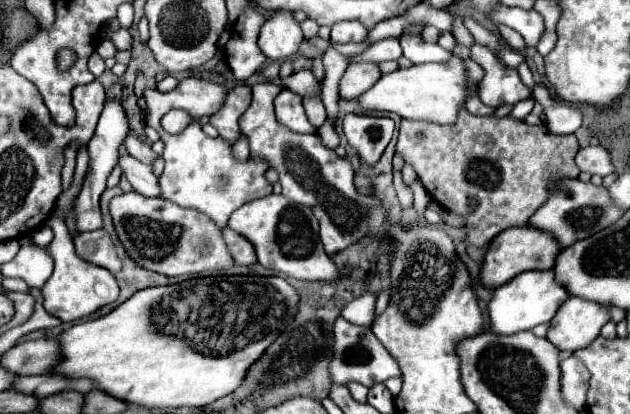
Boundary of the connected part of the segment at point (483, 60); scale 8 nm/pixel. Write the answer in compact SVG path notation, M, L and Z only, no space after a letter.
M474 42L470 46L470 56L484 70L484 78L478 82L478 96L486 106L498 108L502 104L516 104L532 94L522 84L518 70L504 66L494 48Z

